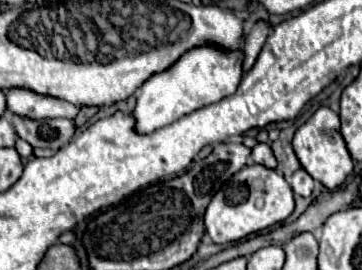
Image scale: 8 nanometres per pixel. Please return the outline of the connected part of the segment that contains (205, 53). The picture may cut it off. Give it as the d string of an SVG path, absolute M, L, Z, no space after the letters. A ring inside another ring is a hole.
M209 42L187 50L175 64L167 70L153 74L137 94L137 106L133 116L137 120L135 130L141 134L155 132L163 126L173 124L181 116L199 110L203 106L215 104L225 96L231 96L243 76L243 48L241 50L223 50L221 46Z

